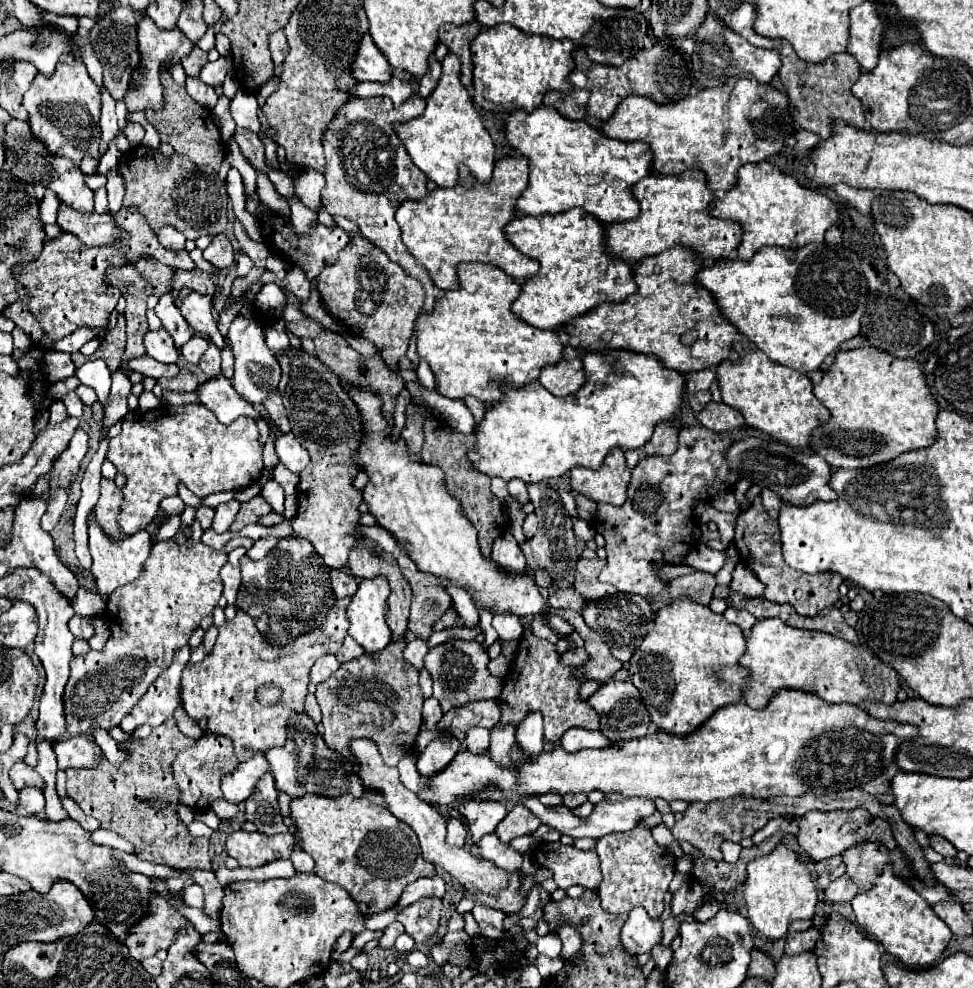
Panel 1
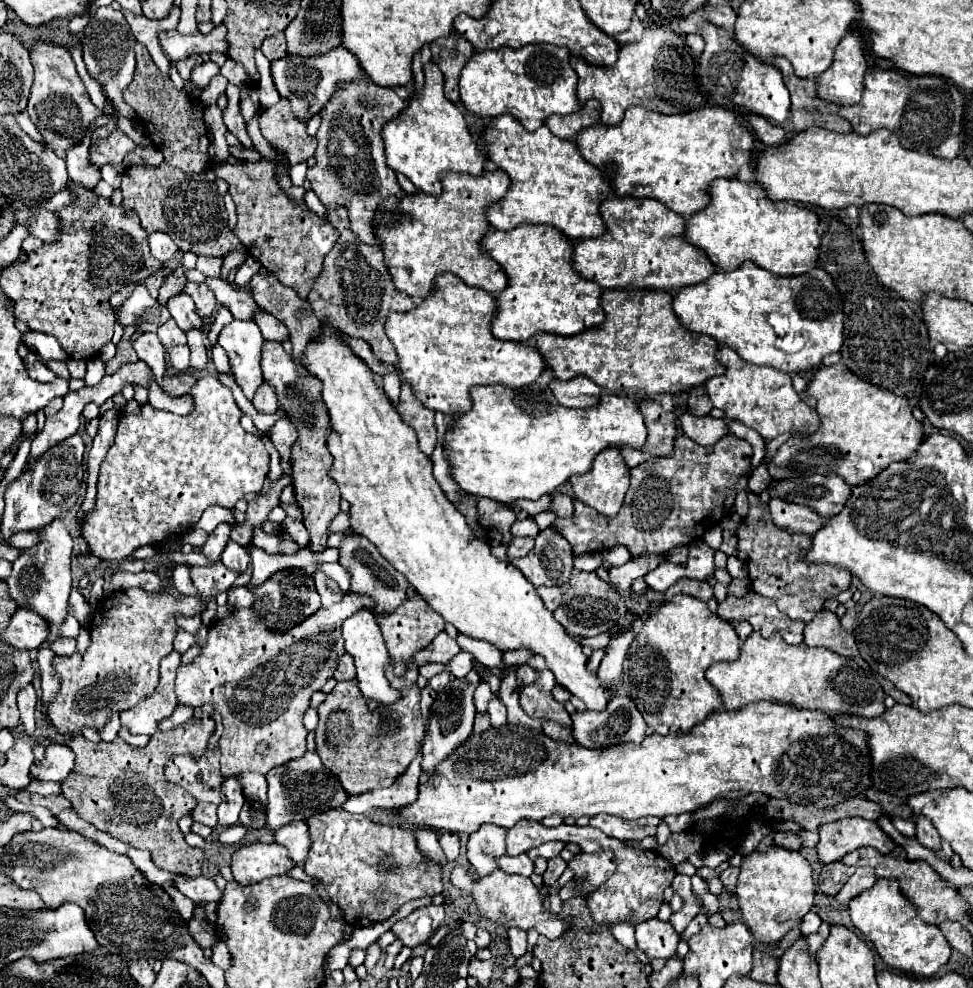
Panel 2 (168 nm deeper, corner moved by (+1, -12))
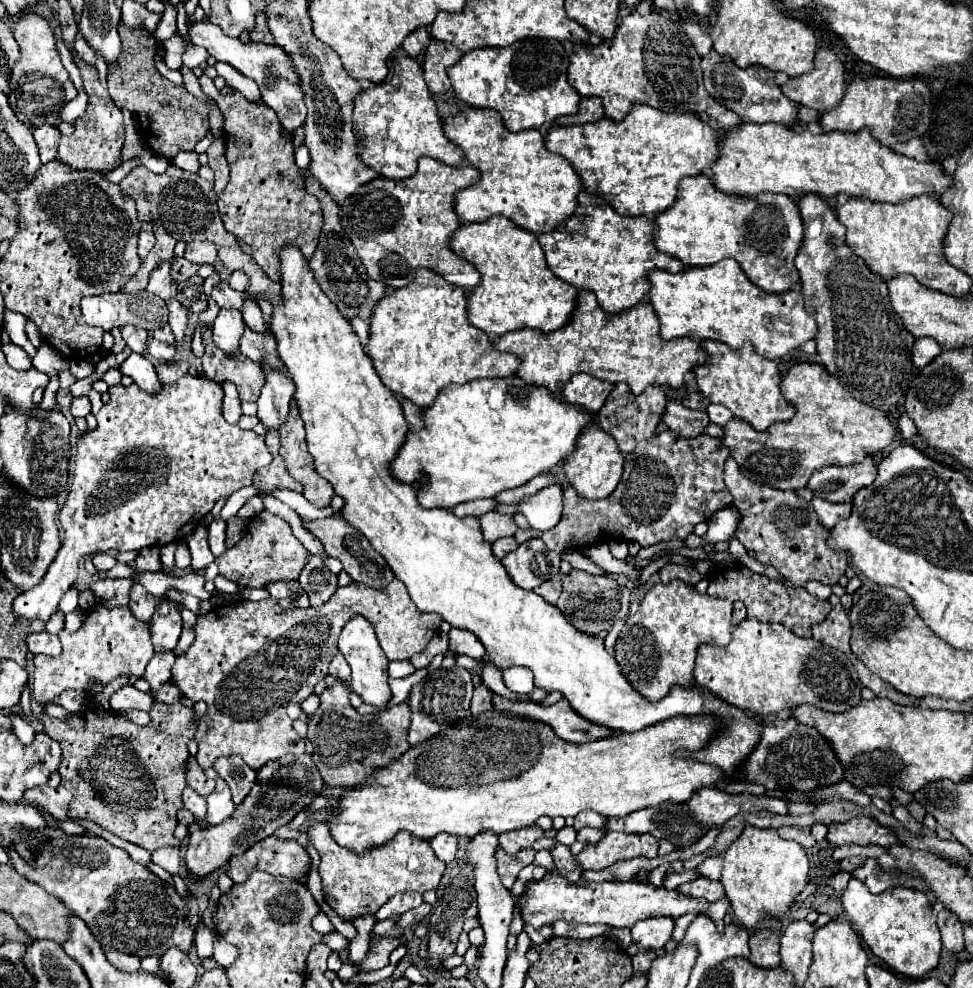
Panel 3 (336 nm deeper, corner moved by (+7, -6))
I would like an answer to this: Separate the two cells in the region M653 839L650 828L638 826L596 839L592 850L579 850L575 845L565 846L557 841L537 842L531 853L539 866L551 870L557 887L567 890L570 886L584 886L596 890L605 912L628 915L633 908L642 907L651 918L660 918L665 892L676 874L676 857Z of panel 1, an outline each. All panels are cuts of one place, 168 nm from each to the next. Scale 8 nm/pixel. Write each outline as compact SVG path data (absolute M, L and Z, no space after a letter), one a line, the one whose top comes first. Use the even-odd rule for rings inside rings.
M638 826L626 832L612 833L596 839L602 882L596 892L601 908L612 915L628 915L633 908L642 907L651 918L660 918L664 911L664 896L676 874L676 857L656 844L650 828Z
M560 841L537 842L531 853L539 866L551 870L557 887L563 890L570 886L596 890L602 882L600 859L594 849L579 850L575 845L565 846Z

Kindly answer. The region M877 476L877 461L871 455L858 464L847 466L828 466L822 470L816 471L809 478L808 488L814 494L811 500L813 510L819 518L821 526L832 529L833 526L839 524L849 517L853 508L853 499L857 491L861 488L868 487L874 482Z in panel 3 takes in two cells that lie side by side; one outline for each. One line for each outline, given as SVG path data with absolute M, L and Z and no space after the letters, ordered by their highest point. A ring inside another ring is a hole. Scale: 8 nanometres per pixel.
M871 455L858 464L828 466L809 478L808 488L814 497L830 502L853 501L861 488L868 487L877 476L877 461Z
M814 497L811 503L821 526L829 528L829 530L843 521L843 519L848 518L853 508L853 501L836 503Z

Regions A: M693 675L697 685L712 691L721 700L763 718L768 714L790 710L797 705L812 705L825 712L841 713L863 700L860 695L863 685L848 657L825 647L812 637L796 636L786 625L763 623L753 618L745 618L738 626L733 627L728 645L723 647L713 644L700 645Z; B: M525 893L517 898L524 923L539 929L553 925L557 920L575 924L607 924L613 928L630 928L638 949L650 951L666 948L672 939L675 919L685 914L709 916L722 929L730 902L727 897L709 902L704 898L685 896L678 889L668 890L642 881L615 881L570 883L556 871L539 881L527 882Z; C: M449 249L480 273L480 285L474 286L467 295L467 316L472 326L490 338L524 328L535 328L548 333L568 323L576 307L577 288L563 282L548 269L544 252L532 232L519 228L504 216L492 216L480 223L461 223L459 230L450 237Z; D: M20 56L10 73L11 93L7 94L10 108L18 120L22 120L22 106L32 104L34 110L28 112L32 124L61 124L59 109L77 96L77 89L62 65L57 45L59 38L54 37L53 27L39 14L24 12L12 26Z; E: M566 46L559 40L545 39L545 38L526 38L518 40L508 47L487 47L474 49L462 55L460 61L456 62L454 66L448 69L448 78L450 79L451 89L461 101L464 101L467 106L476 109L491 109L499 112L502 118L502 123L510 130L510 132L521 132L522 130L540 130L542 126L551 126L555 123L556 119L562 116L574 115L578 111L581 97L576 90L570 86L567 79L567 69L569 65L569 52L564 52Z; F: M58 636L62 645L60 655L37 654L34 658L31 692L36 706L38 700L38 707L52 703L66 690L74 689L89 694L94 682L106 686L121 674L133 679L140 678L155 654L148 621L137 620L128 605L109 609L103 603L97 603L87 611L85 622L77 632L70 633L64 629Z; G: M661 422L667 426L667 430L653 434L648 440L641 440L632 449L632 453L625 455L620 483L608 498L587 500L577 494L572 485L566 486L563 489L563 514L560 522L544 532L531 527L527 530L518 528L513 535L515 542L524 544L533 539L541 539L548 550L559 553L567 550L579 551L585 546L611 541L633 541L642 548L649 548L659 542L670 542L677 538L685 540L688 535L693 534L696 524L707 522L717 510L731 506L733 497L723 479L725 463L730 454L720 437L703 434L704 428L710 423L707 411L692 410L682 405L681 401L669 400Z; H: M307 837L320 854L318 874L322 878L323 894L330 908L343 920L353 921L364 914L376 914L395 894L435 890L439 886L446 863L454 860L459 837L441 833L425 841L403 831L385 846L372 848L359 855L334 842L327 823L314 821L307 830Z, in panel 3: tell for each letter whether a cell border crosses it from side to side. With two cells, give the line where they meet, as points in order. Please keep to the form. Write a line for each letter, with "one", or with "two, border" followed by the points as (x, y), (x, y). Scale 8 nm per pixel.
A: one
B: two, border (674, 919), (667, 916), (647, 917), (639, 920), (630, 928)
C: one
D: one
E: one
F: one
G: two, border (668, 429), (686, 437), (693, 437), (702, 433)
H: two, border (429, 841), (432, 853), (445, 863)

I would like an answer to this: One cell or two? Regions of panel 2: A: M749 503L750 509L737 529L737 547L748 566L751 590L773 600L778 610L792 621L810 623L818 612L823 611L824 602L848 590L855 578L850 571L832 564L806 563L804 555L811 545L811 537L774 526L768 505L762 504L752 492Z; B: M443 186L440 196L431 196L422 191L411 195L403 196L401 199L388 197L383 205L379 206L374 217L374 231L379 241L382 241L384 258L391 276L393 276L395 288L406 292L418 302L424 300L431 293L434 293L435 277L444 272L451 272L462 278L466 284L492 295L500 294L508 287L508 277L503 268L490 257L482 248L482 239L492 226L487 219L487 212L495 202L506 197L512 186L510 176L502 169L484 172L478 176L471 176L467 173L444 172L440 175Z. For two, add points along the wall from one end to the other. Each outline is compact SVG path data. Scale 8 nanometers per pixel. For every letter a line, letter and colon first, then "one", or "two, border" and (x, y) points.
A: one
B: one

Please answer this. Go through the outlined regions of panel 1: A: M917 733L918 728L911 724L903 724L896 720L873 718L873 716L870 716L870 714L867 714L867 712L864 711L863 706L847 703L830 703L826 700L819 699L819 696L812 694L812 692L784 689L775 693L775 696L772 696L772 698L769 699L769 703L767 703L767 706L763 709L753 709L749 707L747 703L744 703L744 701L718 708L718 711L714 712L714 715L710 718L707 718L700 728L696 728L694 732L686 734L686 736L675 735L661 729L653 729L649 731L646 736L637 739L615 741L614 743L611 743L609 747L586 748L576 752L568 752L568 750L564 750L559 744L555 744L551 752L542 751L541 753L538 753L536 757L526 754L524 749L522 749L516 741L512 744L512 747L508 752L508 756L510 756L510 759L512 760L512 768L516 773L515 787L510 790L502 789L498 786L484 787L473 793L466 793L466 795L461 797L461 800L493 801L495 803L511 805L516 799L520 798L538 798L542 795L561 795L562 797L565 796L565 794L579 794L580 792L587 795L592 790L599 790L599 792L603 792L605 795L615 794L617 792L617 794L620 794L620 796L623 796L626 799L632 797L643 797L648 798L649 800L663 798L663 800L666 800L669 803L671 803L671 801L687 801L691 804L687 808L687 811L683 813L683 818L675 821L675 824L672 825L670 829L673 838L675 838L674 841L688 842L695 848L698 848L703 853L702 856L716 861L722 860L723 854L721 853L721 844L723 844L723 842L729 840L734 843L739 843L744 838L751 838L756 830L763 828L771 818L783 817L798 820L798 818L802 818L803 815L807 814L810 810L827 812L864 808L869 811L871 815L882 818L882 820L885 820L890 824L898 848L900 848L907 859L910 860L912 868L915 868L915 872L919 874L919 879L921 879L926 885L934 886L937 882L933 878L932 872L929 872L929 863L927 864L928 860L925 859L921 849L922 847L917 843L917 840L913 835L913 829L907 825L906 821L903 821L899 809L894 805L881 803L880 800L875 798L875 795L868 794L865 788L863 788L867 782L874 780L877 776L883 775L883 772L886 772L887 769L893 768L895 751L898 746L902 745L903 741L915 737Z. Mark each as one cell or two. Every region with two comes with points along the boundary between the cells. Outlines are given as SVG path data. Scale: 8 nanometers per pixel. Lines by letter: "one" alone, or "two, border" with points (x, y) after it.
A: two, border (862, 787), (820, 794), (807, 791), (796, 796), (755, 797), (742, 794), (691, 803)

